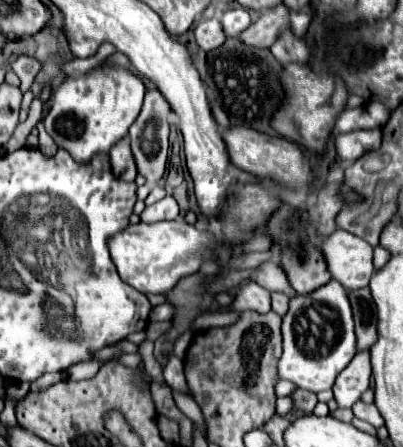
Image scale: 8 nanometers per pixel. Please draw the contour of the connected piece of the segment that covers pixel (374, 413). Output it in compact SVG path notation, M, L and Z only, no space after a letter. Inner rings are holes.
M356 401L356 403L352 405L352 411L354 411L354 417L358 417L358 419L362 419L362 421L368 421L368 423L374 425L376 429L384 425L384 419L382 419L382 415L378 413L378 409L376 409L374 403L368 405L368 403L364 403L364 401Z

